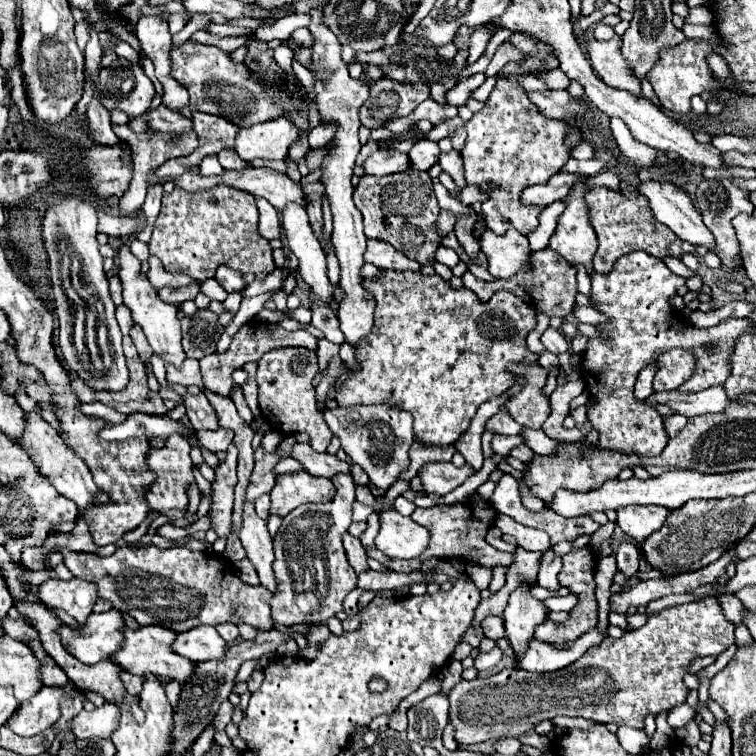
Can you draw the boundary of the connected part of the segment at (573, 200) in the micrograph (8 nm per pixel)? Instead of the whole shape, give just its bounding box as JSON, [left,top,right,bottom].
[548,170,620,272]

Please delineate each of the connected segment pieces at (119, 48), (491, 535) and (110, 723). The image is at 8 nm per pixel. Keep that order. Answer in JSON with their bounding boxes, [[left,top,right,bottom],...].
[[114,42,138,62],[486,526,516,552],[70,704,120,738]]

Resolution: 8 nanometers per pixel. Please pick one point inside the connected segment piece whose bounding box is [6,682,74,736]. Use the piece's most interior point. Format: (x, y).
(41, 711)

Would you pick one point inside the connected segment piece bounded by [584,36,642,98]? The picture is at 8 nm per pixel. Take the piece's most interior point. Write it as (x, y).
(606, 59)

